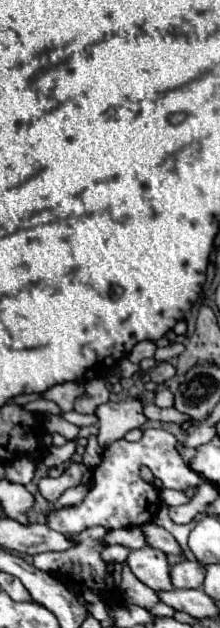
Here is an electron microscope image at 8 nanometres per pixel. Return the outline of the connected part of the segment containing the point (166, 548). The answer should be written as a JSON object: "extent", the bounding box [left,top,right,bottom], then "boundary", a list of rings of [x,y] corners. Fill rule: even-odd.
{"extent":[142,523,184,555],"boundary":[[[146,523],[142,525],[142,531],[146,535],[146,541],[150,547],[156,547],[156,549],[162,549],[164,553],[172,553],[172,555],[184,555],[180,543],[164,529],[164,527],[158,527],[156,523]]]}

